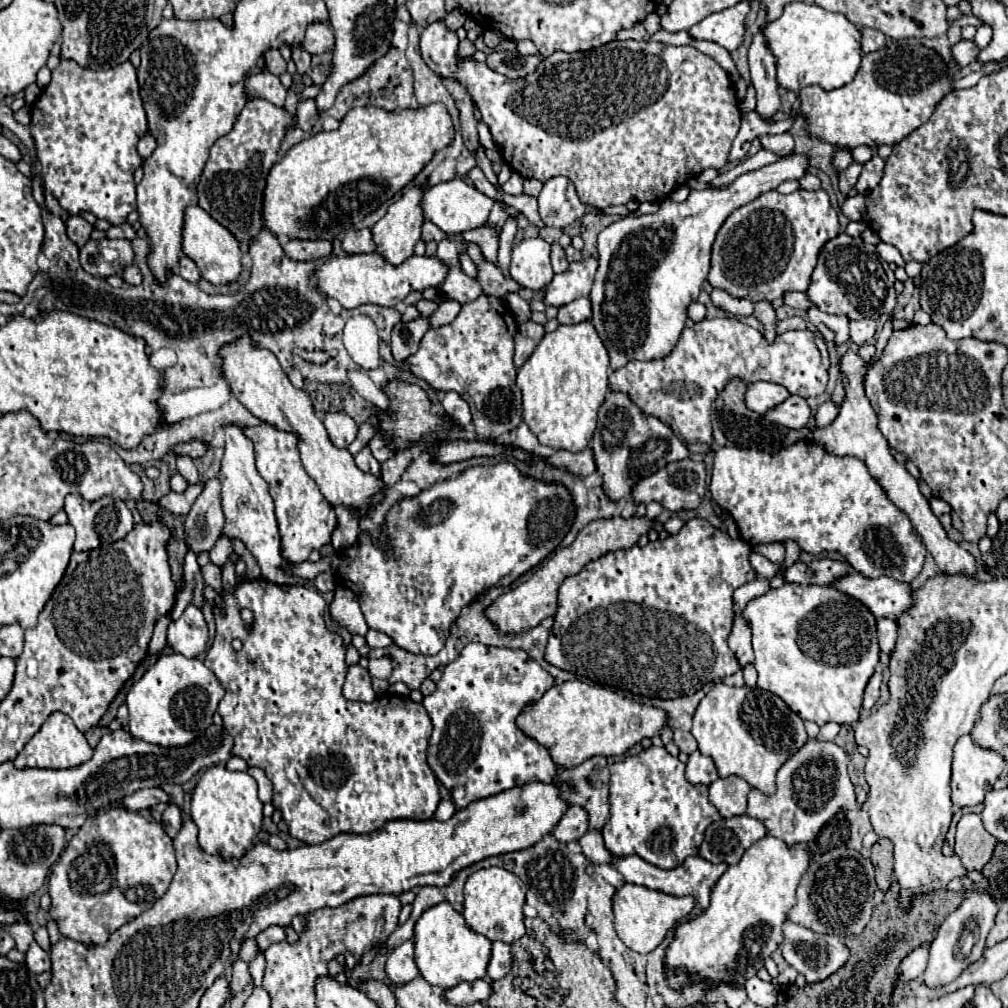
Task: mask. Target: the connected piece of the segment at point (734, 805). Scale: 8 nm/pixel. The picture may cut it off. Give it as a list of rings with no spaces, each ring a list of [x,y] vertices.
[[[729,776],[725,780],[719,778],[709,786],[709,802],[721,812],[723,818],[739,816],[747,810],[749,790],[751,786],[739,776]]]

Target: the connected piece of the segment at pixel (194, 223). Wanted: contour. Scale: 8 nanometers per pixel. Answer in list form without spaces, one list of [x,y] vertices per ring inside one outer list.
[[[187,206],[185,208],[185,222],[183,222],[183,254],[189,256],[201,276],[211,284],[229,284],[233,282],[241,272],[241,250],[235,238],[231,238],[231,232],[223,228],[219,222],[215,222],[203,208],[199,206]]]

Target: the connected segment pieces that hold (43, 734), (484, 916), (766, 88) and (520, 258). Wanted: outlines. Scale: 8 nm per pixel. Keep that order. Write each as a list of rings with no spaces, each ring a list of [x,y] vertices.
[[[55,712],[47,718],[41,730],[25,744],[25,748],[15,758],[15,768],[73,768],[83,762],[91,760],[91,746],[87,744],[85,736],[75,728],[73,720],[67,714]]]
[[[493,866],[487,870],[479,870],[471,874],[465,884],[465,902],[463,902],[463,918],[473,932],[487,936],[489,940],[499,940],[505,944],[513,944],[525,934],[523,926],[523,906],[525,906],[527,886],[513,872]]]
[[[763,30],[753,36],[749,46],[749,68],[751,68],[751,84],[757,90],[757,108],[755,112],[769,120],[779,110],[779,94],[777,94],[777,58],[769,50],[767,38]]]
[[[543,238],[521,240],[511,254],[511,278],[523,288],[541,290],[553,280],[549,244]]]

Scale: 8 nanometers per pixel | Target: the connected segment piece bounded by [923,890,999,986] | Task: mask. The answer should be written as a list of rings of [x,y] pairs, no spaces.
[[[977,890],[971,892],[971,896],[963,900],[963,904],[953,914],[947,916],[947,920],[939,928],[937,938],[931,942],[929,964],[923,972],[923,980],[927,982],[927,986],[943,986],[947,982],[953,982],[963,972],[963,966],[981,958],[985,950],[985,938],[995,926],[997,912],[999,902],[987,890]]]

